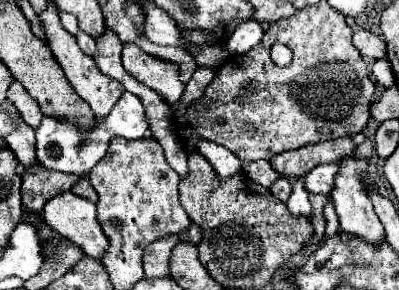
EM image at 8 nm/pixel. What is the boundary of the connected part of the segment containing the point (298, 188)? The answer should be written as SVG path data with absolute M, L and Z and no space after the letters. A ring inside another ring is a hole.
M284 176L286 180L290 180L292 184L292 194L288 198L288 210L292 214L302 214L302 216L308 216L312 214L312 206L308 202L308 196L306 196L306 184L304 184L304 178L298 178L298 176Z

